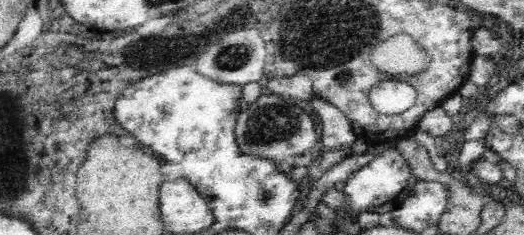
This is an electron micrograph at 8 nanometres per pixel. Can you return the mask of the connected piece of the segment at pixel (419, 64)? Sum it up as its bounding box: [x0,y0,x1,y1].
[372,34,428,74]

